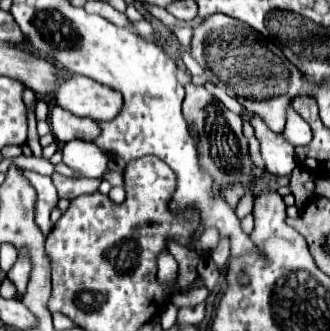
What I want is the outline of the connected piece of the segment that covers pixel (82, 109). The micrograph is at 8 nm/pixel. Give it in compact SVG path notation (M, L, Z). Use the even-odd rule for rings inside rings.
M79 74L63 78L53 94L57 106L81 118L109 120L121 110L121 94Z

